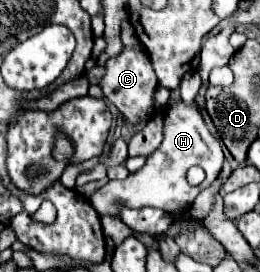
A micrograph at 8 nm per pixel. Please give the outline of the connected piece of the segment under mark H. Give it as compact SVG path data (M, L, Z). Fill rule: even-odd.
M177 99L175 103L169 103L163 111L163 141L151 155L147 155L147 163L139 171L129 173L129 177L123 181L109 181L105 187L95 191L89 201L99 215L115 215L115 217L117 217L117 203L127 207L157 207L167 213L177 209L189 209L195 197L219 177L221 167L223 167L223 149L207 129L197 103L187 105L181 99ZM193 165L203 167L207 173L207 179L197 187L191 187L185 179L187 169Z

